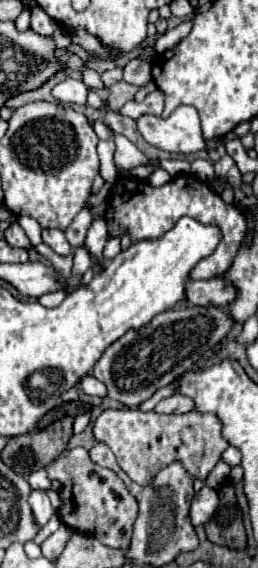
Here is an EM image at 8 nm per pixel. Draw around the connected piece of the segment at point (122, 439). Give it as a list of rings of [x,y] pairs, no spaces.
[[[138,408],[124,410],[104,410],[94,422],[94,438],[110,446],[116,454],[120,468],[134,470],[134,480],[140,486],[148,486],[154,476],[170,466],[172,462],[182,462],[182,466],[192,474],[194,480],[206,480],[220,460],[228,442],[220,434],[220,422],[214,414],[156,414],[142,412]]]

